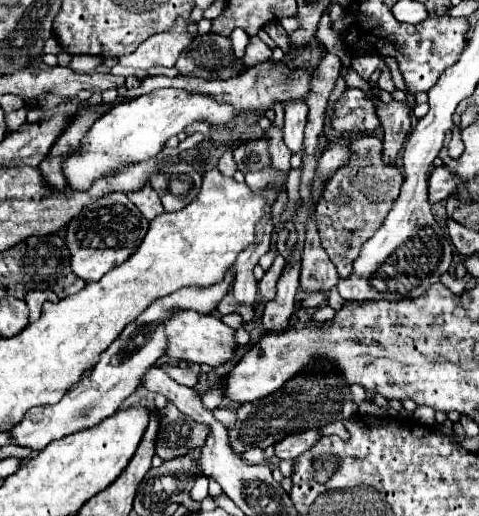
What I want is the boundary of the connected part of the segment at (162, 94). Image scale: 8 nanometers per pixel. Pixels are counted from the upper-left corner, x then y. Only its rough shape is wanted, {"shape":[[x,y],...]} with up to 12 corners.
{"shape":[[159,88],[113,106],[65,162],[87,190],[117,166],[157,156],[195,122],[221,126],[235,106]]}

